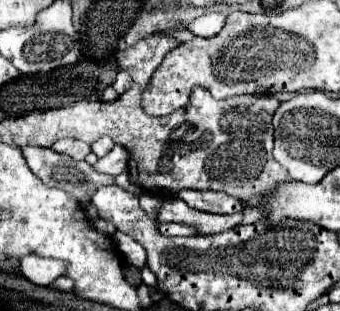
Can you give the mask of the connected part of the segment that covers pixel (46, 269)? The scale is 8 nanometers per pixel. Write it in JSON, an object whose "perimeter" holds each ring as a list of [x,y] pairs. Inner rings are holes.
{"perimeter":[[[27,255],[21,259],[21,273],[37,285],[49,285],[51,281],[55,281],[57,277],[65,275],[65,263],[63,261],[55,261],[55,259],[43,259],[43,257],[35,257],[35,255]]]}

